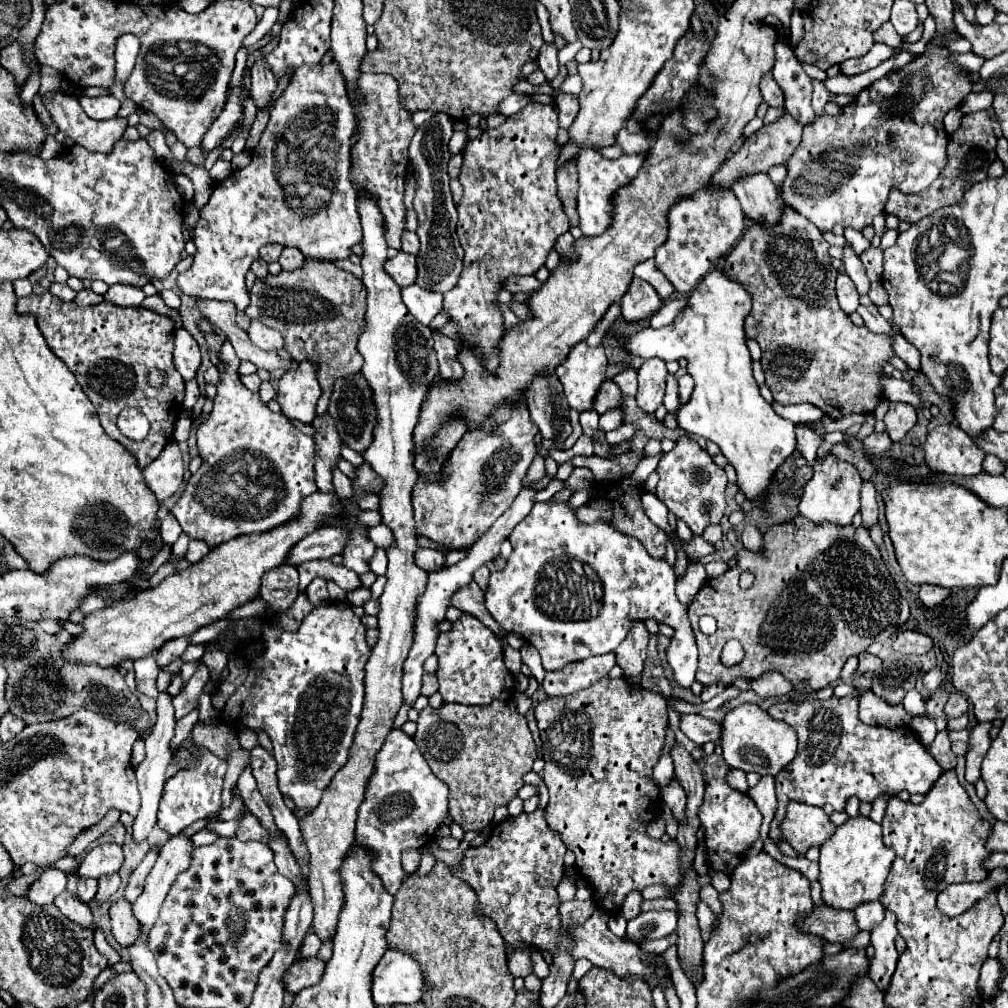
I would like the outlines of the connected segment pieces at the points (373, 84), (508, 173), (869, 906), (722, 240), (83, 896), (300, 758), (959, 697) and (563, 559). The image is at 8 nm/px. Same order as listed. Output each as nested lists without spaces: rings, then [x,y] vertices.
[[[361,73],[359,92],[363,94],[363,104],[359,108],[363,122],[361,122],[361,134],[351,150],[353,156],[351,182],[357,188],[365,188],[379,200],[381,212],[385,214],[387,242],[391,248],[399,250],[407,218],[407,208],[403,204],[403,184],[406,181],[409,165],[407,149],[417,128],[413,126],[411,116],[407,116],[407,112],[399,102],[397,82],[393,80],[393,76]]]
[[[529,104],[527,110],[513,114],[499,128],[487,130],[481,138],[473,138],[463,148],[463,168],[459,182],[463,186],[463,198],[457,206],[459,222],[457,236],[465,250],[463,272],[459,284],[445,292],[443,308],[451,314],[451,320],[459,326],[459,338],[465,338],[477,354],[485,356],[485,366],[493,370],[497,366],[497,342],[503,336],[503,316],[497,308],[495,292],[501,288],[501,282],[511,274],[535,274],[539,266],[545,264],[549,250],[555,246],[555,240],[569,230],[569,218],[557,196],[557,158],[559,144],[555,142],[559,132],[559,116],[555,104]]]
[[[881,900],[877,902],[865,902],[865,906],[857,906],[855,910],[855,918],[861,930],[873,930],[881,918],[885,918],[885,906]]]
[[[705,186],[691,196],[679,198],[679,202],[669,210],[669,238],[655,252],[657,268],[667,276],[677,292],[689,294],[695,290],[699,280],[711,270],[711,266],[733,248],[733,244],[743,234],[743,210],[731,188]]]
[[[81,878],[79,880],[79,886],[77,886],[77,898],[81,902],[91,902],[93,896],[97,892],[97,880],[93,878]]]
[[[329,602],[329,606],[313,608],[297,632],[285,632],[275,622],[271,622],[271,626],[263,622],[257,642],[263,644],[263,654],[251,664],[247,682],[227,700],[221,720],[229,726],[245,724],[255,732],[265,730],[273,742],[281,794],[291,798],[297,808],[313,812],[317,802],[321,802],[325,786],[329,786],[329,778],[345,766],[357,722],[361,722],[365,704],[365,664],[371,654],[365,640],[365,626],[349,604]]]
[[[953,692],[945,704],[945,714],[949,718],[959,718],[961,714],[965,714],[969,708],[969,702],[967,698],[961,694],[961,692]]]
[[[553,500],[535,504],[529,516],[514,528],[509,540],[514,547],[513,554],[501,572],[491,574],[485,602],[491,616],[505,632],[521,634],[539,650],[545,672],[561,670],[575,660],[613,652],[627,636],[633,620],[655,618],[657,622],[675,628],[675,636],[667,649],[667,662],[675,680],[681,686],[693,684],[697,644],[687,618],[687,608],[675,596],[677,576],[665,558],[653,558],[637,538],[619,534],[619,530],[605,520],[597,520],[595,524],[579,522],[575,510],[567,502]]]

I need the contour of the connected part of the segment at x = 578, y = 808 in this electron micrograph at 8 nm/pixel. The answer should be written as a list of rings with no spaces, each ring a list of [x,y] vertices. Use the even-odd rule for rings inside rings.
[[[603,678],[599,680],[595,686],[585,688],[581,692],[575,692],[571,696],[563,696],[563,698],[545,698],[543,702],[539,702],[535,706],[535,718],[541,730],[541,740],[543,740],[543,748],[541,748],[541,758],[545,760],[545,786],[549,788],[549,804],[547,804],[547,822],[549,826],[561,834],[561,840],[567,844],[569,850],[575,852],[577,856],[577,870],[593,884],[595,892],[593,898],[595,902],[605,908],[605,910],[617,910],[623,904],[625,894],[629,894],[631,890],[643,890],[645,886],[651,884],[667,884],[671,888],[677,888],[681,882],[681,874],[679,874],[679,848],[677,844],[665,846],[659,840],[651,840],[645,834],[645,826],[649,824],[649,820],[653,820],[661,808],[659,808],[659,788],[653,782],[651,774],[653,774],[653,766],[657,764],[659,756],[661,756],[661,748],[663,748],[663,740],[665,740],[665,726],[667,726],[667,702],[661,694],[649,692],[645,688],[637,688],[637,686],[629,686],[623,682],[623,678]]]

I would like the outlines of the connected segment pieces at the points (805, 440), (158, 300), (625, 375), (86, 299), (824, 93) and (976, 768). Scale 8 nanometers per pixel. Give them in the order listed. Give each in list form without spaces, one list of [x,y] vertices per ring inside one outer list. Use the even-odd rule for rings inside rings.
[[[803,424],[797,428],[797,448],[803,450],[803,458],[807,462],[813,462],[817,456],[817,448],[823,444],[823,438],[805,428]]]
[[[153,294],[153,296],[147,296],[145,300],[143,300],[143,306],[145,308],[149,308],[149,310],[153,310],[153,312],[157,312],[157,314],[167,314],[167,316],[177,316],[177,312],[173,312],[165,302],[163,302],[163,298],[159,296],[159,294]]]
[[[627,368],[613,379],[622,392],[623,399],[634,398],[638,390],[637,371]]]
[[[87,288],[87,290],[81,290],[81,292],[77,294],[75,302],[77,302],[79,306],[93,306],[93,304],[97,304],[97,302],[103,302],[103,296],[99,296],[99,294],[95,294],[91,288]]]
[[[813,78],[811,82],[813,82],[813,110],[817,114],[823,114],[823,106],[827,102],[835,102],[835,104],[843,106],[843,104],[849,104],[853,100],[853,98],[847,98],[847,96],[835,96],[835,94],[831,94],[821,80]]]
[[[979,722],[971,734],[969,734],[969,750],[965,754],[967,758],[967,770],[965,770],[965,778],[973,784],[977,782],[977,778],[981,776],[981,762],[985,758],[985,752],[991,746],[991,732],[993,724],[991,722]]]

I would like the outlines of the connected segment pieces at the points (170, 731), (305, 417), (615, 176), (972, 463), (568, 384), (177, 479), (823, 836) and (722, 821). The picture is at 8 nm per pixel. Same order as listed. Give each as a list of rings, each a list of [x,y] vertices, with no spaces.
[[[159,694],[157,698],[157,722],[153,726],[153,732],[151,736],[145,740],[145,746],[147,746],[147,758],[137,766],[135,774],[137,774],[137,782],[139,782],[139,792],[141,792],[141,808],[139,808],[139,814],[135,818],[135,824],[133,824],[133,840],[145,840],[147,834],[151,832],[151,828],[155,826],[157,822],[157,806],[159,806],[159,800],[161,800],[161,790],[165,788],[165,782],[167,782],[167,766],[171,762],[171,750],[169,750],[169,742],[175,734],[175,712],[173,712],[173,704],[171,704],[171,696],[167,694]]]
[[[299,362],[297,370],[289,370],[281,376],[277,402],[287,418],[307,424],[315,418],[315,404],[321,396],[317,370],[317,362]]]
[[[581,150],[579,158],[577,158],[577,168],[579,168],[577,212],[579,212],[579,228],[585,236],[599,236],[609,226],[611,196],[615,194],[615,188],[629,184],[637,176],[643,162],[645,162],[645,156],[641,156],[641,154],[629,154],[629,156],[621,156],[617,160],[607,160],[597,150]]]
[[[943,424],[931,430],[923,444],[923,452],[931,472],[973,476],[983,470],[981,462],[985,454],[973,444],[969,434],[955,424]]]
[[[585,342],[573,346],[569,358],[557,368],[565,398],[573,410],[585,412],[593,408],[597,390],[605,380],[605,366],[603,348],[589,348]]]
[[[169,442],[165,450],[143,468],[147,486],[155,492],[157,500],[167,500],[175,494],[183,482],[183,462],[181,452],[175,442]]]
[[[789,802],[785,822],[781,822],[781,838],[789,842],[795,852],[805,854],[811,846],[821,846],[833,832],[835,826],[823,808]]]
[[[713,778],[713,780],[707,780],[705,800],[699,810],[699,818],[705,828],[705,844],[709,848],[709,854],[707,854],[709,866],[731,874],[733,868],[745,858],[747,848],[759,838],[761,812],[757,810],[755,802],[747,794],[733,790],[725,782],[725,778]]]

